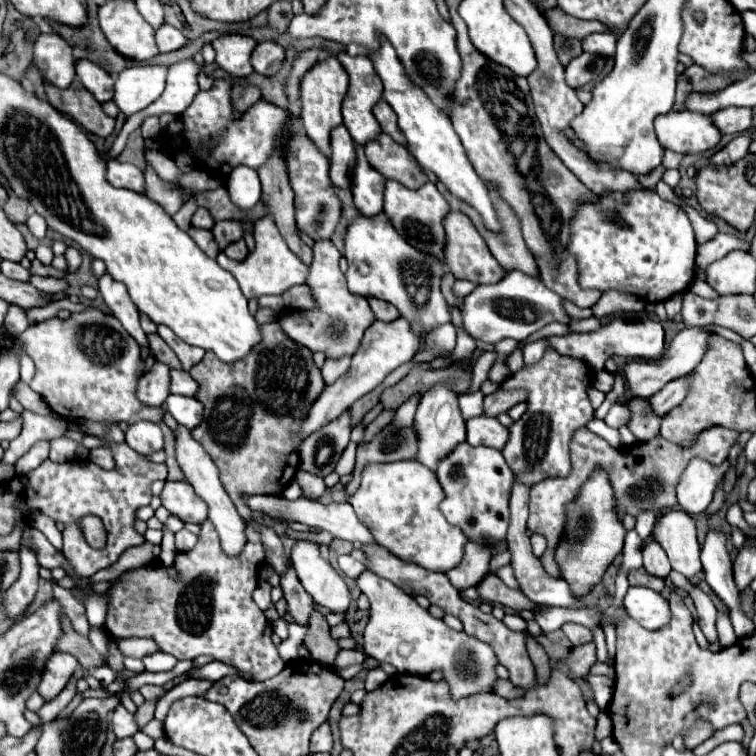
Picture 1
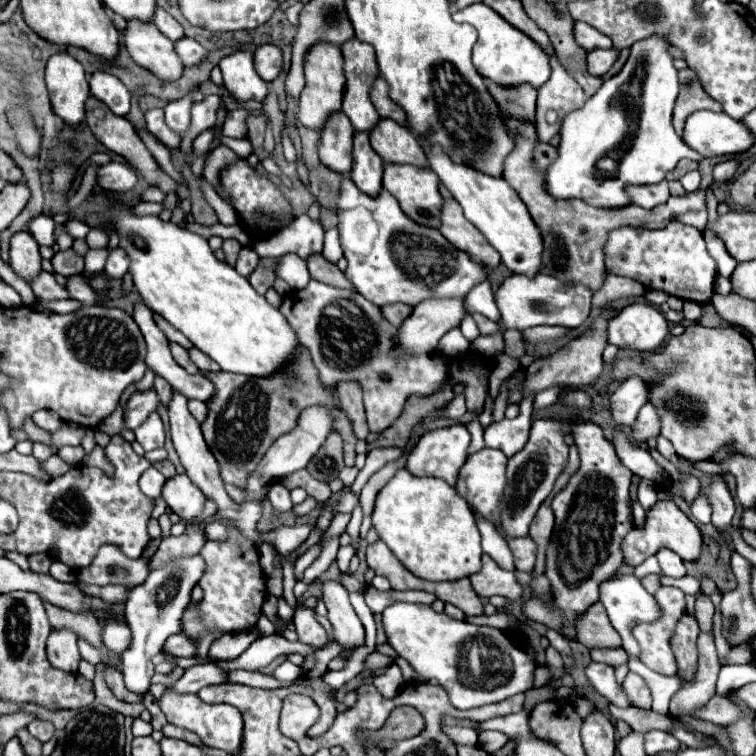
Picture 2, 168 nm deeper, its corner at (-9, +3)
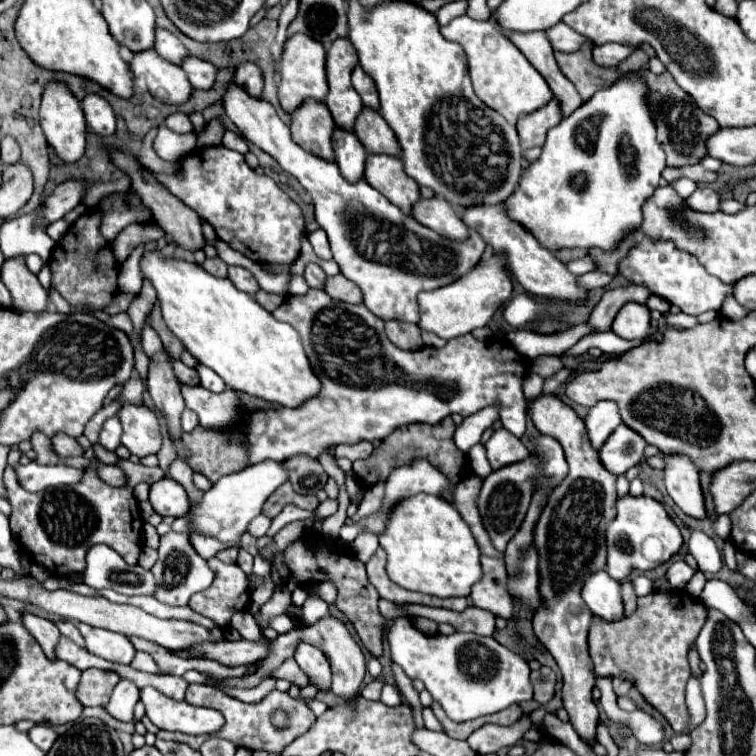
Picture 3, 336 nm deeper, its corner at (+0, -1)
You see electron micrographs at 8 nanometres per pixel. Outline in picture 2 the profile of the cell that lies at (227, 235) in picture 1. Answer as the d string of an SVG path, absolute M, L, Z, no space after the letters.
M225 240L223 242L223 252L225 252L225 262L229 266L235 266L235 260L237 260L237 254L239 254L241 246L237 240Z

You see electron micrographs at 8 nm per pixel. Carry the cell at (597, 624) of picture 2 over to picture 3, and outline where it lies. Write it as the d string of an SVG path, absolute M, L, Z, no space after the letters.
M672 590L670 594L664 592L652 592L644 598L638 598L638 610L620 622L606 622L600 616L592 616L590 632L588 632L588 646L592 652L594 670L598 676L620 676L624 674L628 680L636 684L640 694L658 708L674 732L684 732L690 726L690 712L684 704L684 690L686 682L690 678L690 666L688 666L688 648L696 640L702 624L704 624L706 610L700 604L700 600L690 598L684 590Z

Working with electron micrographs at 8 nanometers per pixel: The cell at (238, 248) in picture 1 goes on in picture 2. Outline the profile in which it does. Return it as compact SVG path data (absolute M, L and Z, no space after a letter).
M243 248L243 250L239 252L235 270L247 278L247 276L257 268L257 264L259 264L259 256L257 256L251 248Z

